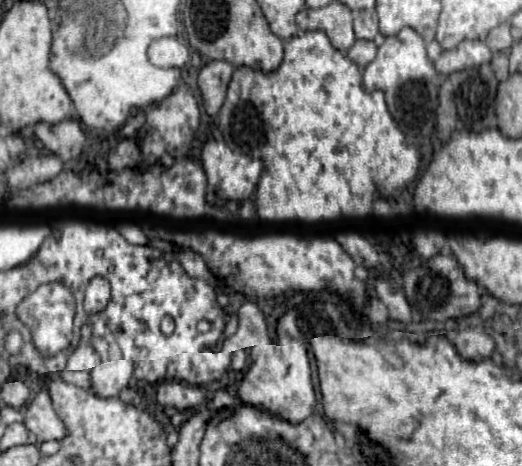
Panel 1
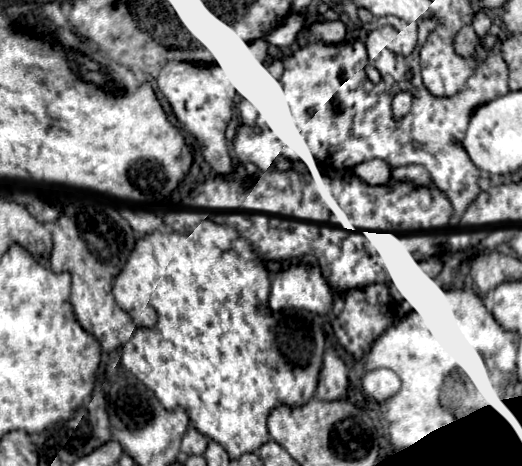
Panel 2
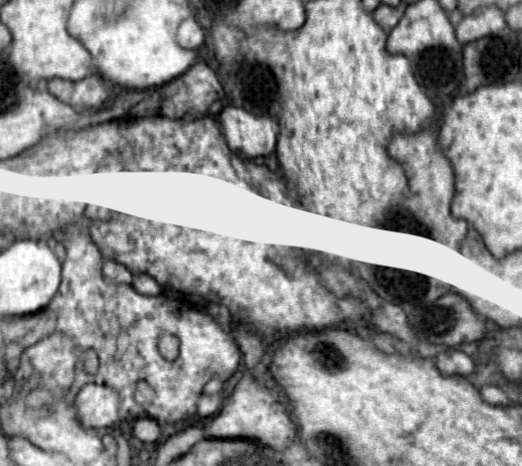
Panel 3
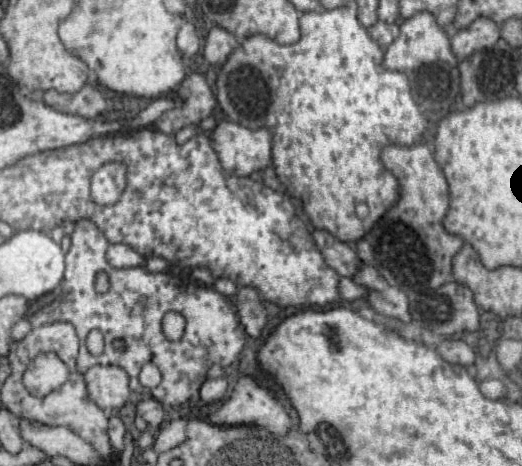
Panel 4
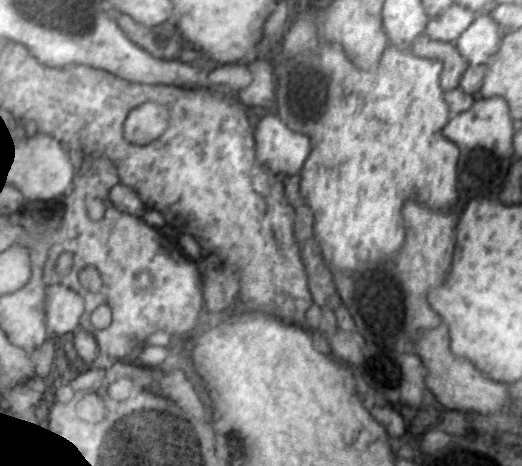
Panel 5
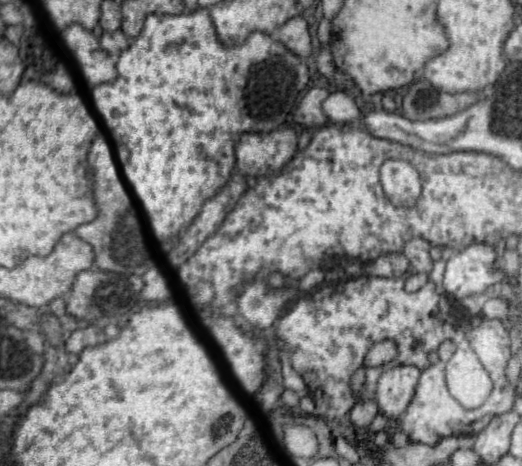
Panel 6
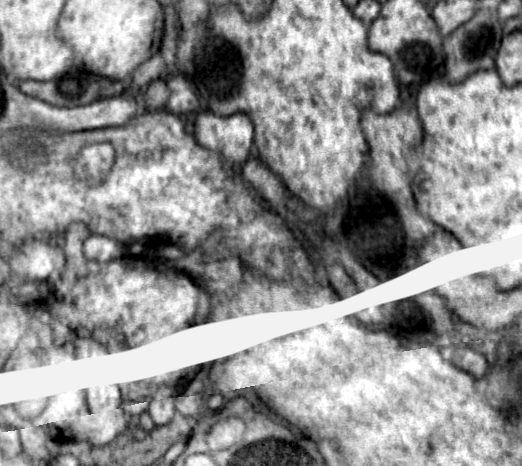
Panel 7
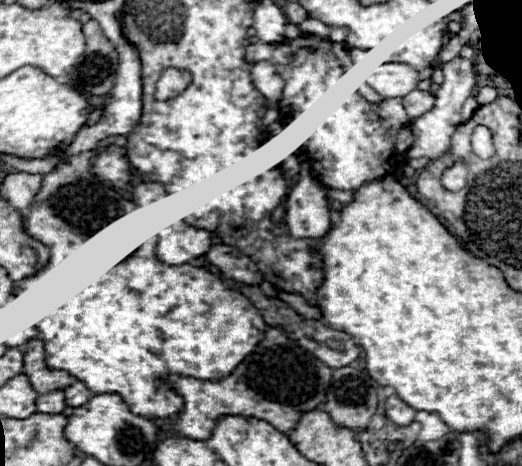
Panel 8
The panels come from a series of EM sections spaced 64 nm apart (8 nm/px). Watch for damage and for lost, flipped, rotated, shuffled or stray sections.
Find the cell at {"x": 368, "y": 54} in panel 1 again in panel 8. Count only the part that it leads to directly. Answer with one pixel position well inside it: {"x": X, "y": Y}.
{"x": 77, "y": 395}

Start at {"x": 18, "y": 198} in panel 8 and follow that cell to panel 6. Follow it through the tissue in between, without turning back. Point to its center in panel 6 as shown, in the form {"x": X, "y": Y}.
{"x": 293, "y": 35}

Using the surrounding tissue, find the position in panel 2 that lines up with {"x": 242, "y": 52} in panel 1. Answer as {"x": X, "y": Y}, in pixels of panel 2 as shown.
{"x": 305, "y": 411}

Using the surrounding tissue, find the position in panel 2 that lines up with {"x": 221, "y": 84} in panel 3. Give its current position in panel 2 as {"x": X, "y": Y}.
{"x": 336, "y": 335}

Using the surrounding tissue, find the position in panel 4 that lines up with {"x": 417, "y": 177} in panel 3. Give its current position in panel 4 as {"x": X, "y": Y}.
{"x": 412, "y": 193}

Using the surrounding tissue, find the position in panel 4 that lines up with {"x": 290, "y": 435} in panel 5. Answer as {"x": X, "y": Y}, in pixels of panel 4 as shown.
{"x": 371, "y": 405}

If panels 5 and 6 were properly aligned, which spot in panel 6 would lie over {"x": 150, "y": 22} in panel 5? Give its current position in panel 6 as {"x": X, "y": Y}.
{"x": 442, "y": 91}

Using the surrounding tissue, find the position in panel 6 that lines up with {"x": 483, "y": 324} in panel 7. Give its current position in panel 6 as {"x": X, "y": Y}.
{"x": 40, "y": 298}

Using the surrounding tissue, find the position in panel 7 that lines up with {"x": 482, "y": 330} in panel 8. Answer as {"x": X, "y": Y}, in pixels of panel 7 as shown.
{"x": 393, "y": 451}

